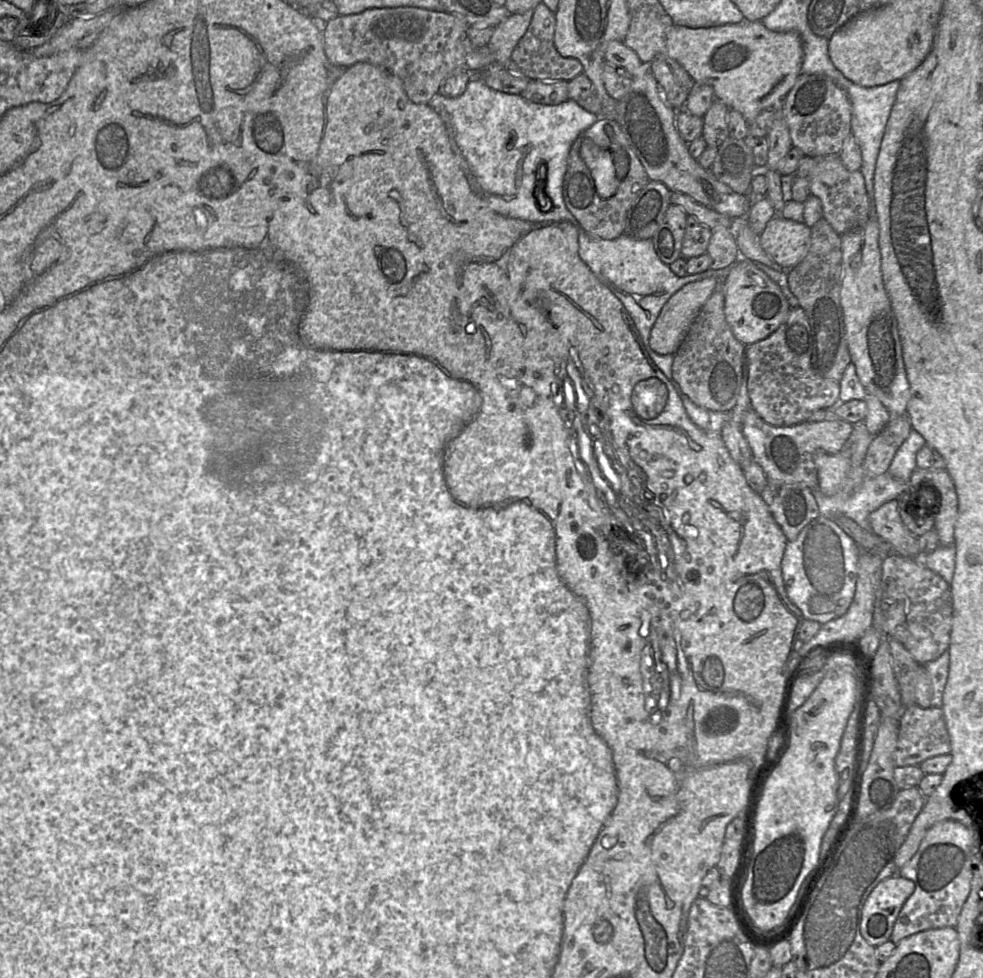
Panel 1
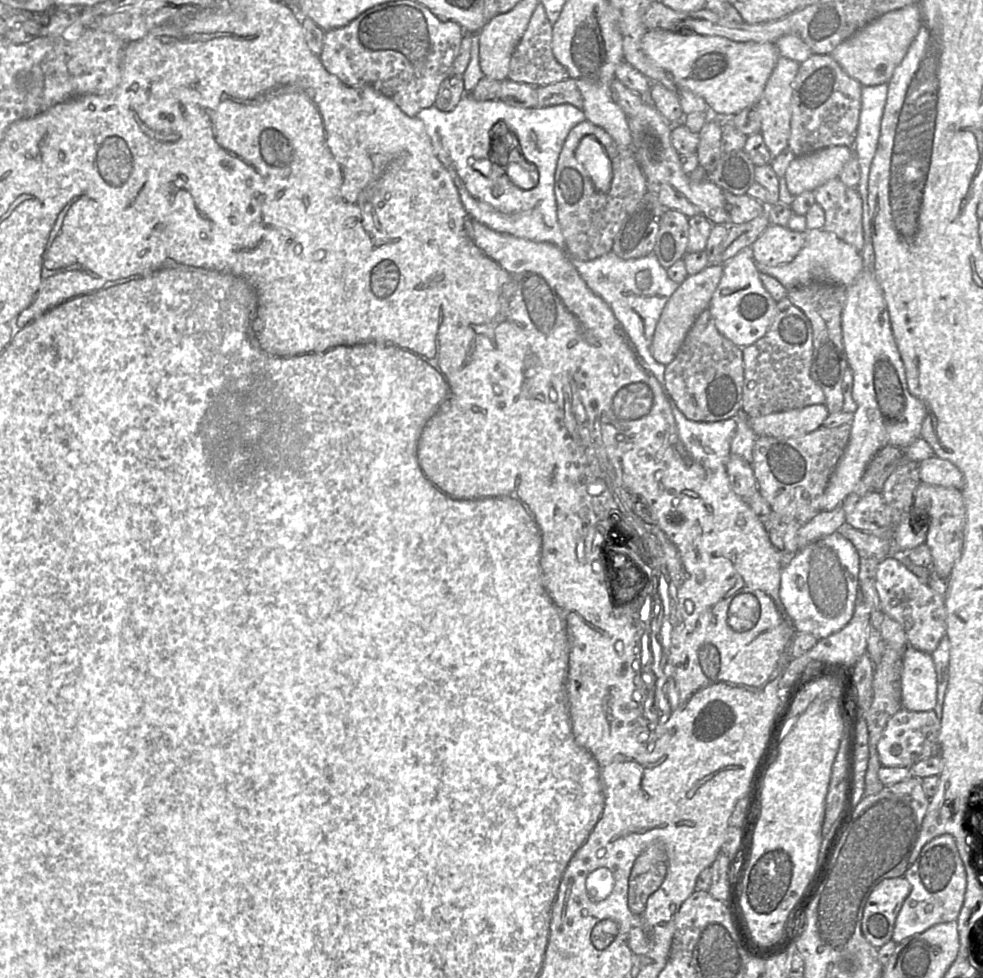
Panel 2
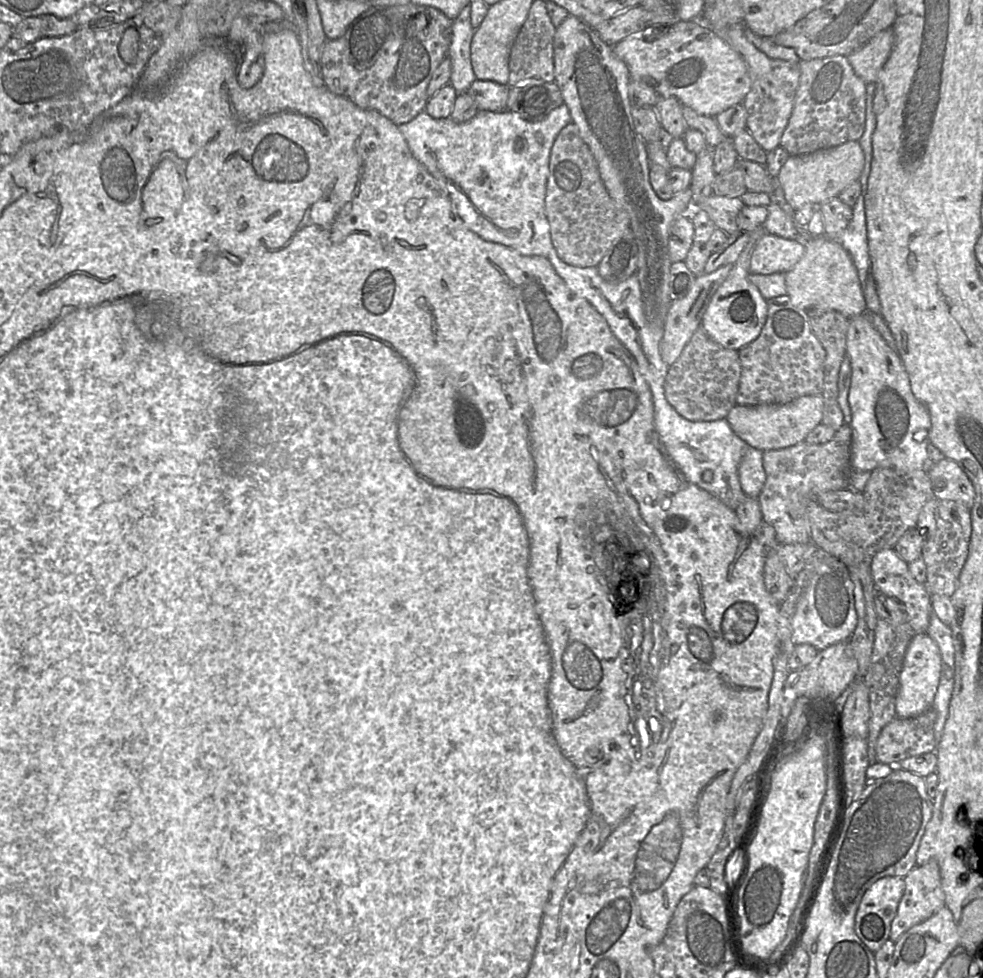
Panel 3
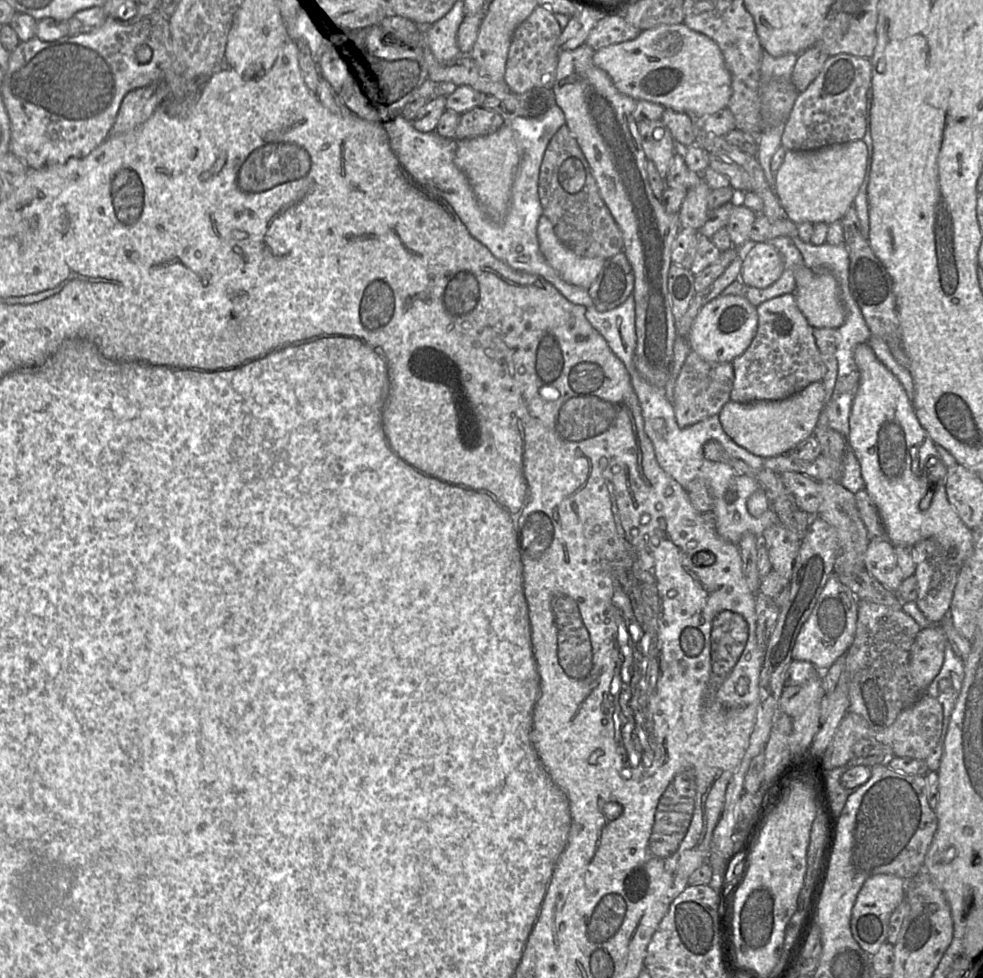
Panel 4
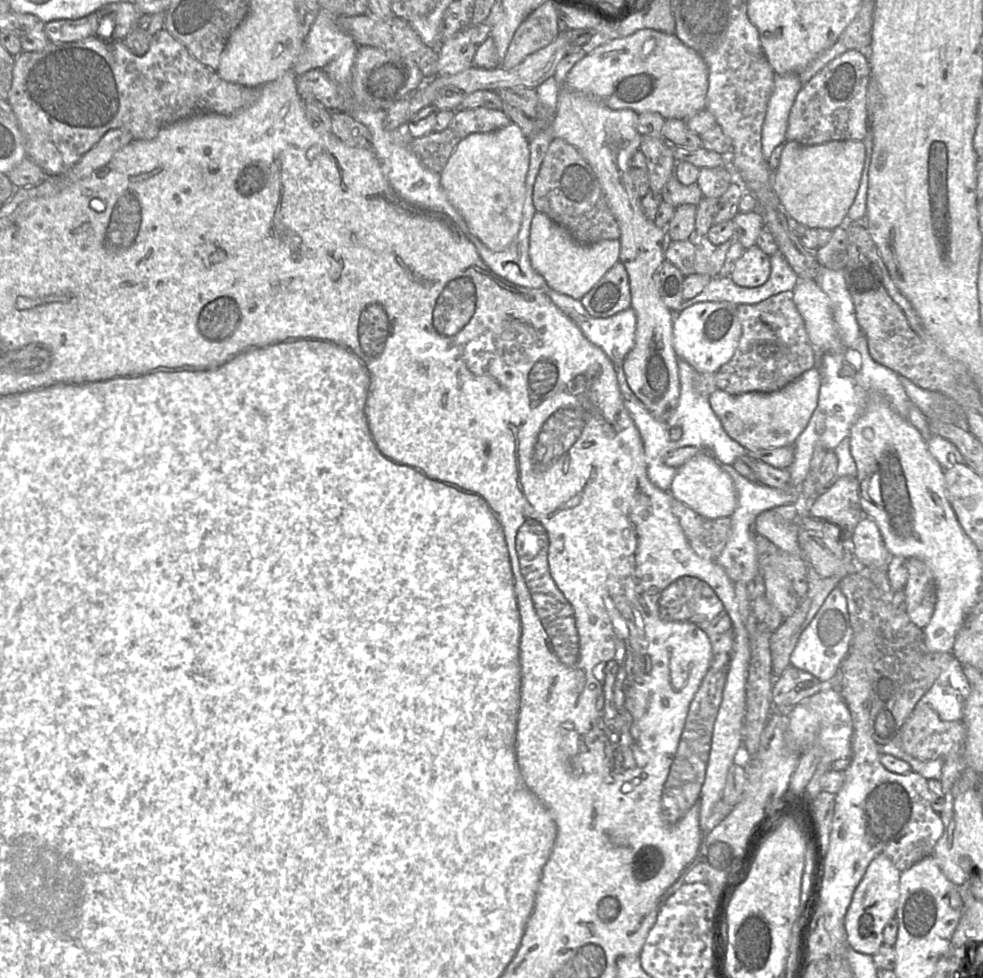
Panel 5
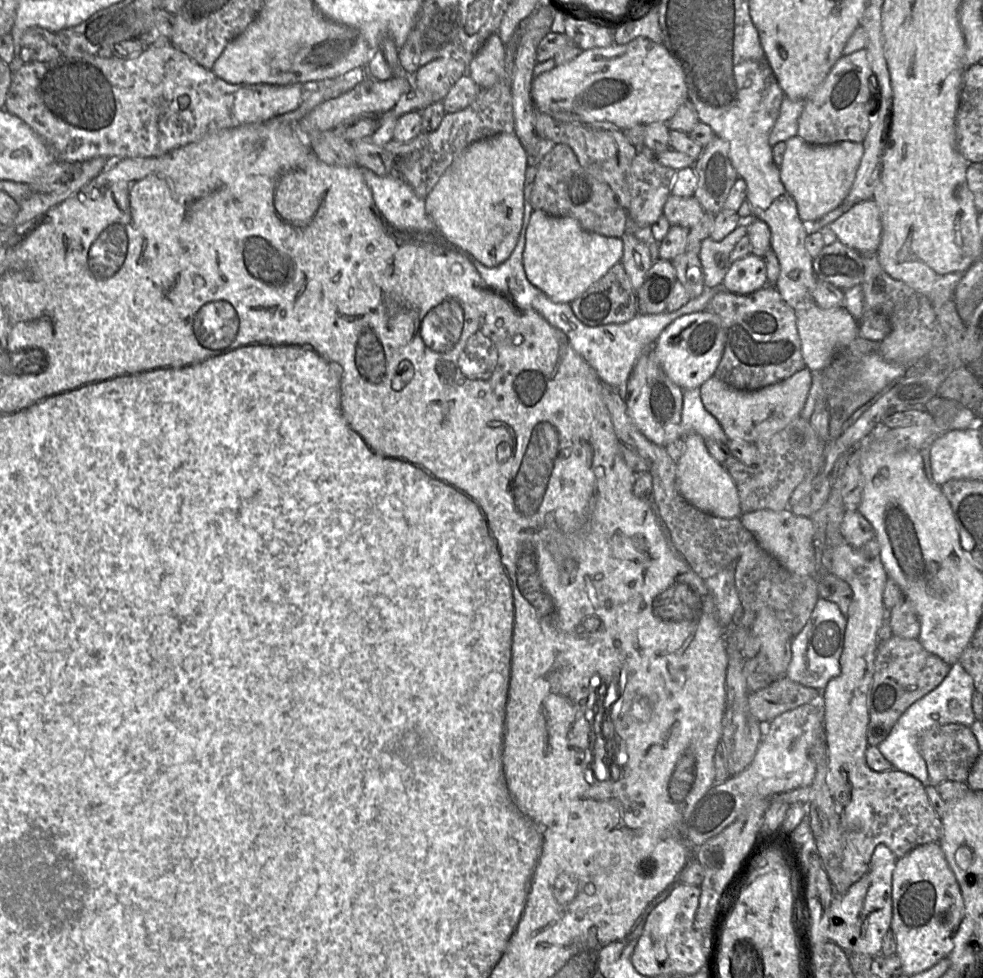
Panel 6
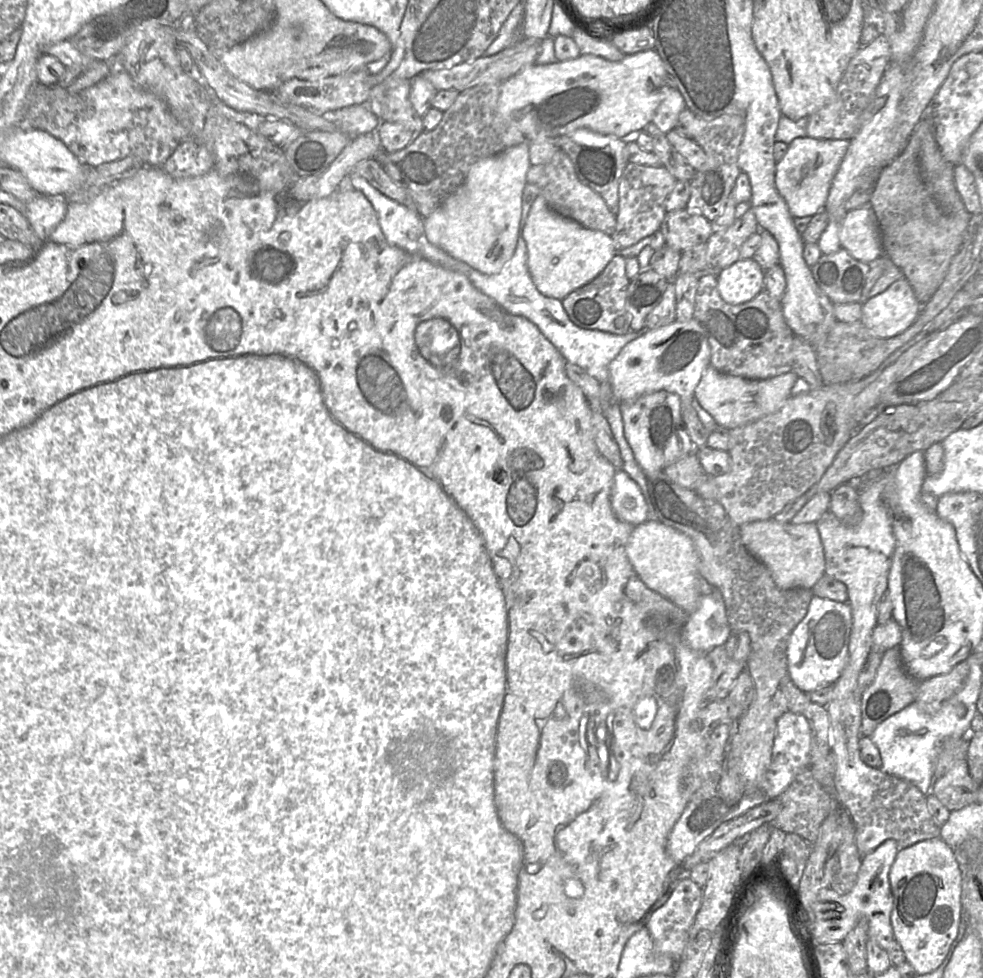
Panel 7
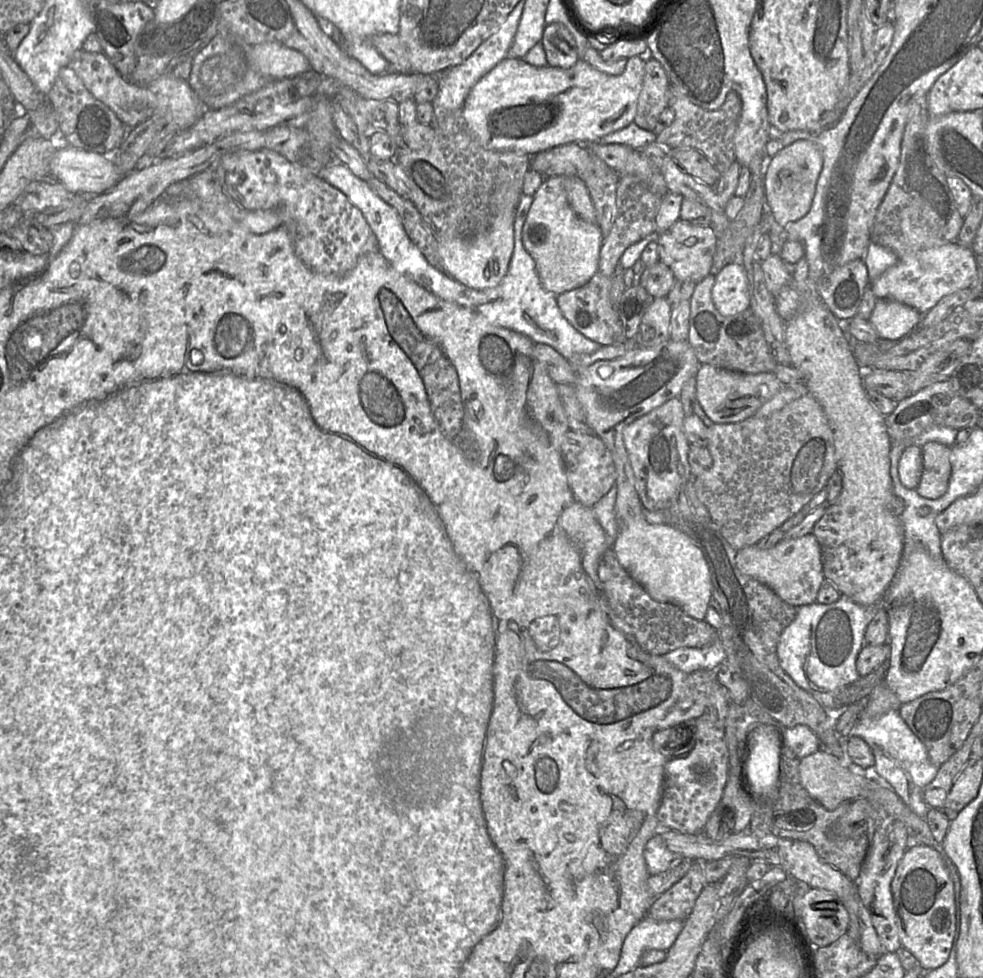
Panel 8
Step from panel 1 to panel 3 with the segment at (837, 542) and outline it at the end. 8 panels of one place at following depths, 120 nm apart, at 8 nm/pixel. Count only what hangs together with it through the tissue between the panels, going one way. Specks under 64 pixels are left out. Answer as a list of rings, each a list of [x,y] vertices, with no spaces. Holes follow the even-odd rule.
[[[822,549],[808,559],[810,580],[803,590],[791,620],[792,643],[809,644],[818,651],[838,642],[848,641],[857,615],[854,605],[854,584],[845,564]]]

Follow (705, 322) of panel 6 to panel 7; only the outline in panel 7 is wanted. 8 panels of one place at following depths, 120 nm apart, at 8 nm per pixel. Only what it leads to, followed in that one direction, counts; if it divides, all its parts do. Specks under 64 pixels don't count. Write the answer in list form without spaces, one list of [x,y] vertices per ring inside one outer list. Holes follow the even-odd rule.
[[[695,319],[686,322],[673,321],[671,324],[654,329],[642,331],[639,337],[626,344],[620,353],[611,361],[608,366],[609,385],[611,387],[614,402],[609,404],[603,412],[609,423],[611,433],[619,446],[623,460],[622,471],[626,472],[639,486],[642,493],[648,493],[647,477],[638,465],[633,451],[629,446],[623,429],[623,421],[620,411],[620,404],[635,400],[645,394],[658,391],[667,391],[677,394],[681,400],[681,416],[683,408],[692,405],[694,391],[698,385],[704,370],[710,365],[711,350],[705,330]]]

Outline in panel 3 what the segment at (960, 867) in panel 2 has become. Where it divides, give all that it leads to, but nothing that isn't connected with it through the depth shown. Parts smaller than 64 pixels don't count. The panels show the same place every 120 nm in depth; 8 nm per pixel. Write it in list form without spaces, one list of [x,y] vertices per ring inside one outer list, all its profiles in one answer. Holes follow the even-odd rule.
[[[935,860],[916,866],[904,877],[905,891],[892,921],[889,939],[896,943],[913,926],[945,907],[940,870]]]

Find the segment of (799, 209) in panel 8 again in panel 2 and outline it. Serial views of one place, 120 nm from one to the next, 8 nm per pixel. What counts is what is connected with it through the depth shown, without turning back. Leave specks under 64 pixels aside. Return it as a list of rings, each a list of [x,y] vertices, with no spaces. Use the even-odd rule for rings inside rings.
[[[830,146],[796,157],[784,175],[790,194],[795,197],[804,191],[814,191],[827,181],[839,177],[853,154],[853,147]]]

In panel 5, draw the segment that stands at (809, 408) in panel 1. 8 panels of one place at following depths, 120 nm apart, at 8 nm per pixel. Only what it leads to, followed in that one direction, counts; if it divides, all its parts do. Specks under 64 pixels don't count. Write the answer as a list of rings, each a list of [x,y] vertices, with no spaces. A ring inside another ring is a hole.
[[[792,291],[782,292],[758,304],[737,305],[736,309],[742,333],[732,358],[715,372],[718,389],[731,395],[770,393],[782,389],[815,367],[814,348],[809,341],[804,320],[795,306]]]

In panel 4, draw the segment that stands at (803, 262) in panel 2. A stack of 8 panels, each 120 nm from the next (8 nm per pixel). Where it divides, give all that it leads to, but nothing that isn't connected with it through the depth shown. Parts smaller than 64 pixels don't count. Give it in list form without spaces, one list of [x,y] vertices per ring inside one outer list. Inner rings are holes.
[[[829,273],[815,274],[807,286],[795,290],[796,304],[812,328],[839,328],[845,321],[840,288]]]

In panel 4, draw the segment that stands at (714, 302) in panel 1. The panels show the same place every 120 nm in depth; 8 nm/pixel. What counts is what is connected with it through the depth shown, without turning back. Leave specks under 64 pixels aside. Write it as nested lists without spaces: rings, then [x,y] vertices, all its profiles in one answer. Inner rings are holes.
[[[690,350],[673,393],[673,408],[677,425],[686,428],[710,416],[718,415],[722,407],[730,401],[734,371],[732,362],[709,362]]]

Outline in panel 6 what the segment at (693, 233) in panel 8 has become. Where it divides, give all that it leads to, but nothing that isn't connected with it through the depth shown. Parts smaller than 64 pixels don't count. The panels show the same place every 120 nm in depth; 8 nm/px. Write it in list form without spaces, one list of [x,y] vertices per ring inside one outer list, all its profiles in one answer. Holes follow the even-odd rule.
[[[670,194],[663,208],[663,215],[671,226],[691,229],[703,217],[705,210],[694,196],[679,197]]]

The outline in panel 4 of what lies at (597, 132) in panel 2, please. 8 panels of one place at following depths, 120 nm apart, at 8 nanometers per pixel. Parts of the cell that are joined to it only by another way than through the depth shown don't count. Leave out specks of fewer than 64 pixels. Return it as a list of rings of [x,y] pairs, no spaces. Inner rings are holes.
[[[567,125],[559,128],[545,151],[540,167],[538,194],[543,214],[552,223],[558,238],[579,256],[608,259],[623,251],[623,237],[604,203],[590,165]]]

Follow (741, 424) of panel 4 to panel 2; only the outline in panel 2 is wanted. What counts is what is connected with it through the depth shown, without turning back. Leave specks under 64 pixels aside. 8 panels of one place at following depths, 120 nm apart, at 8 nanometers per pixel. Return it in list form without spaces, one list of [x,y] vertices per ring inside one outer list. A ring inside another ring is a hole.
[[[825,404],[774,412],[764,416],[749,417],[748,422],[756,436],[789,438],[803,436],[822,426],[829,415]]]

